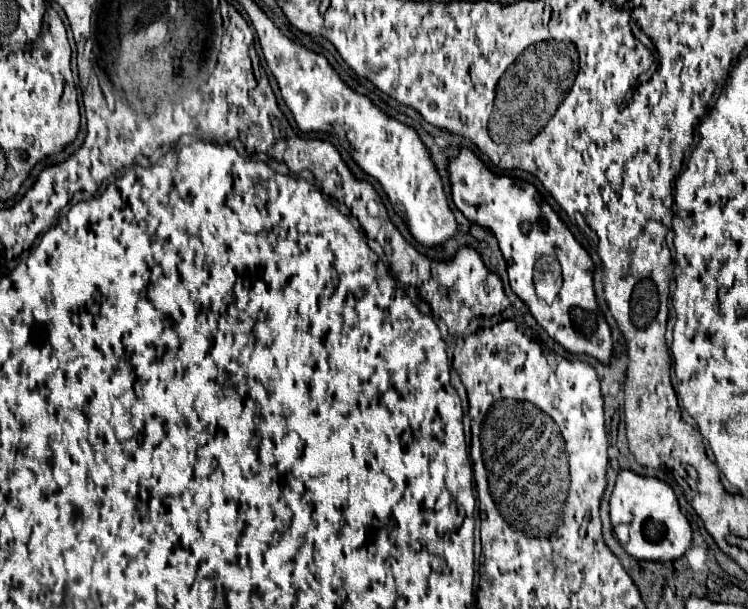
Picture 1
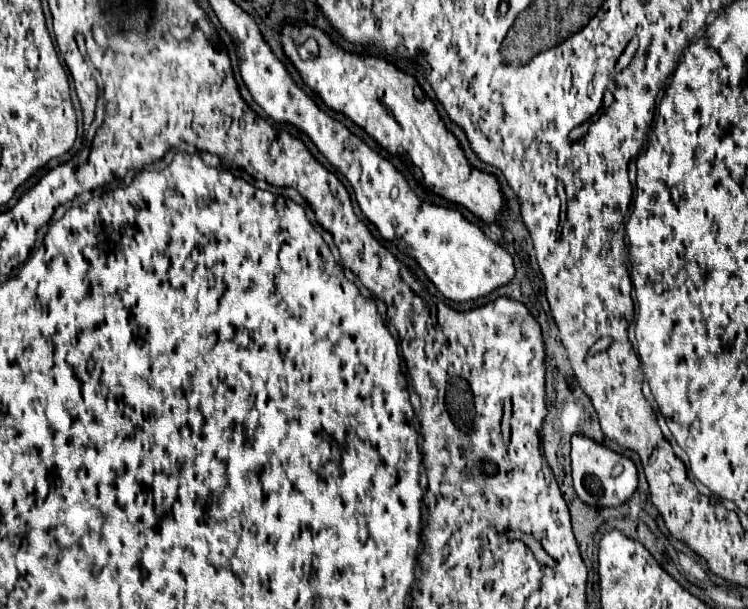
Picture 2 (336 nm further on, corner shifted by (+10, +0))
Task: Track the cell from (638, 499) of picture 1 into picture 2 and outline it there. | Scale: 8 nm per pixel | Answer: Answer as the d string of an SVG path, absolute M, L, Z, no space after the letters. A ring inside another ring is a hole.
M580 434L572 436L572 482L576 494L582 502L598 508L598 506L620 506L624 504L638 488L638 472L630 458L606 448L604 444L596 444L592 438L584 438Z

